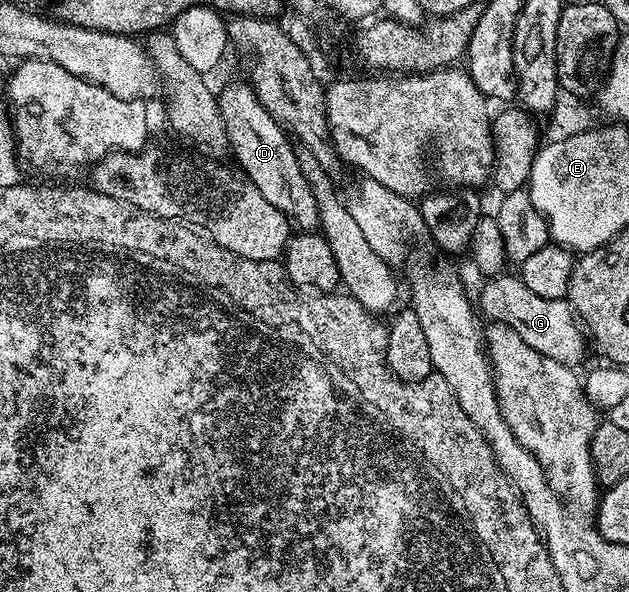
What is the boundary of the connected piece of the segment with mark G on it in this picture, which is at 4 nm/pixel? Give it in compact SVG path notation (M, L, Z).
M501 273L485 282L487 284L483 287L478 299L480 305L477 301L479 312L482 315L484 313L491 322L502 323L508 328L514 329L518 333L518 337L521 337L522 341L526 342L526 345L537 350L538 353L542 353L543 356L550 357L554 361L564 359L564 364L566 364L566 359L574 359L578 364L581 364L584 359L584 353L582 352L583 330L578 326L577 320L574 318L572 305L565 298L558 300L544 299L544 297L540 297L540 295L530 291L519 276L513 275L512 277L508 274Z

